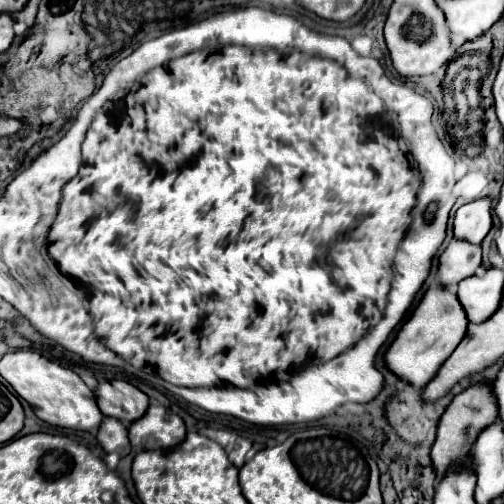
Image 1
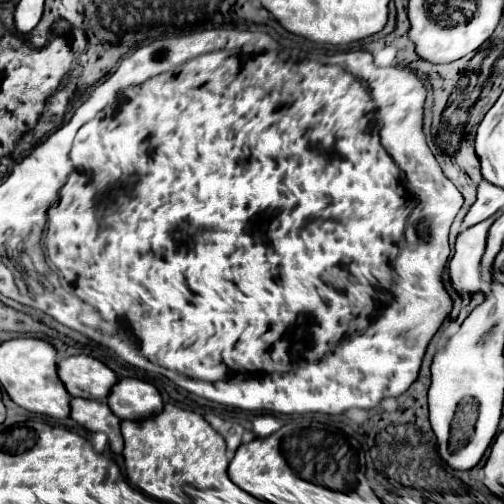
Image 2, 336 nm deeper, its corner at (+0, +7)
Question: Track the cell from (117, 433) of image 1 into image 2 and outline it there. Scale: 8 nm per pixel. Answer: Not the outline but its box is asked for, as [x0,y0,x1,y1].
[70,397,122,453]

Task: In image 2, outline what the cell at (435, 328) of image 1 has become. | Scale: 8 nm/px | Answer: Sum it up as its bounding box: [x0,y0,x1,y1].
[448,219,494,293]

